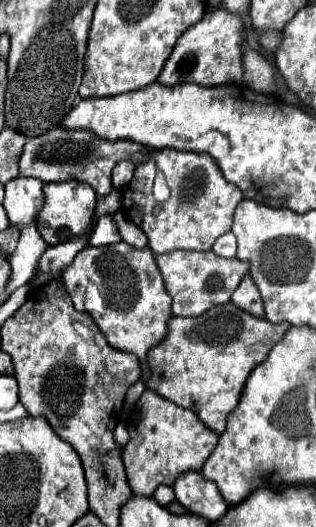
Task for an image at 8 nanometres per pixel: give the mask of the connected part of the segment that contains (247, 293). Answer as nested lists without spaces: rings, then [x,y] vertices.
[[[249,275],[243,277],[243,281],[239,283],[239,287],[235,289],[231,303],[237,305],[239,309],[243,309],[245,313],[253,315],[253,317],[263,317],[263,303],[261,303],[261,295],[257,291],[257,287],[253,285],[253,279]]]

